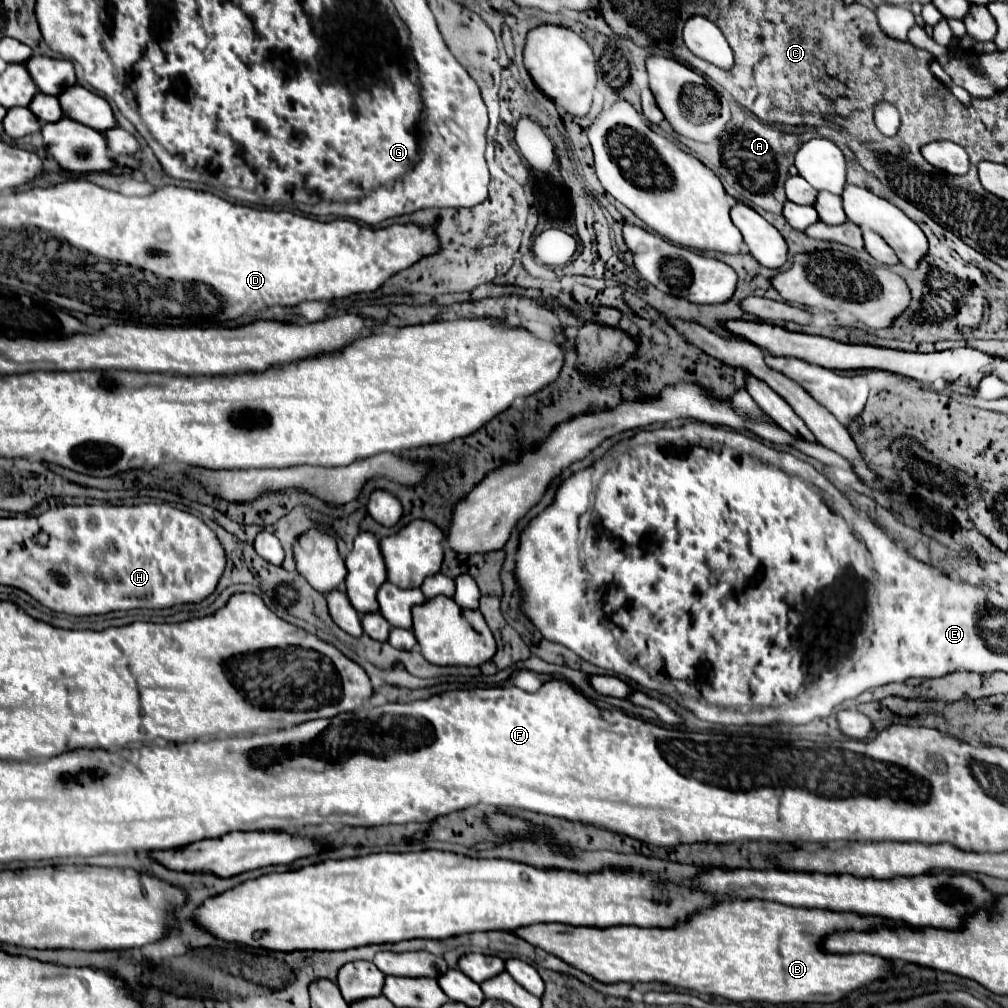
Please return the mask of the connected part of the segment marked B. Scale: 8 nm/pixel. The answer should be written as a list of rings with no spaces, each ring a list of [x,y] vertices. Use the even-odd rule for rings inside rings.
[[[721,898],[711,908],[693,912],[673,928],[531,924],[517,928],[513,934],[603,984],[663,982],[697,994],[723,996],[731,1002],[831,1004],[867,982],[885,978],[891,974],[891,966],[887,960],[869,954],[827,954],[821,950],[821,940],[833,930],[869,930],[881,922],[887,926],[897,924],[853,912]]]

